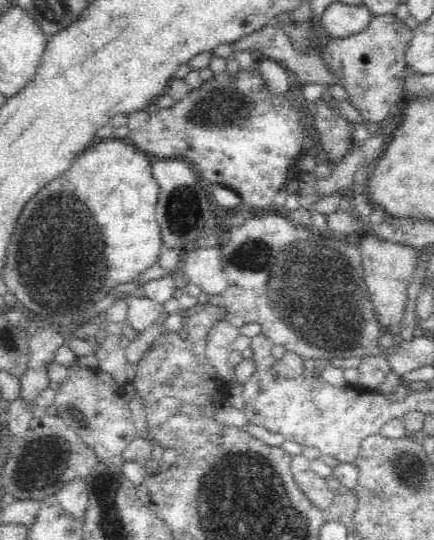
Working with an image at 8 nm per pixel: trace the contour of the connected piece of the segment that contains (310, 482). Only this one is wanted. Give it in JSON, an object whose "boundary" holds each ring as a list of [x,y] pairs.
{"boundary":[[[294,455],[291,460],[291,469],[295,482],[305,496],[319,509],[334,505],[339,497],[336,489],[327,485],[325,478],[311,470],[311,461],[304,455]]]}

